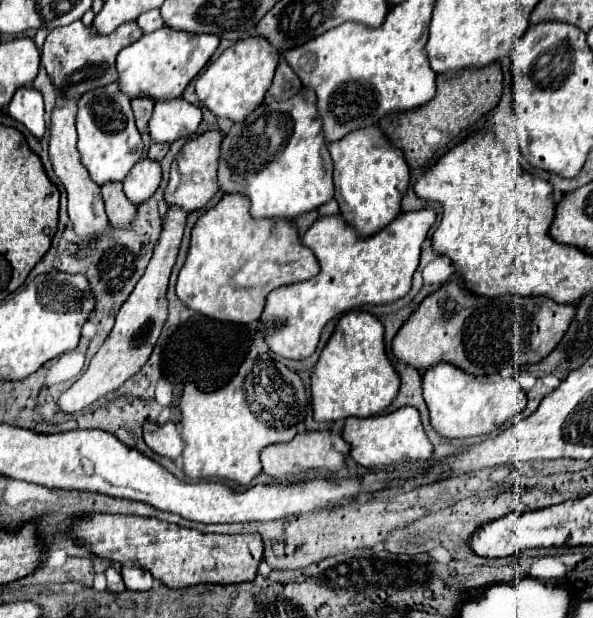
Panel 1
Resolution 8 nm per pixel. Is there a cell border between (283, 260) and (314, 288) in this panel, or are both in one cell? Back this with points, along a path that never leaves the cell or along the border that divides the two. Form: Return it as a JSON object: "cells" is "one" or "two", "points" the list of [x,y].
{"cells":"two","points":[[253,325],[260,319],[266,298],[271,291],[279,287],[286,287],[293,283],[312,279],[318,274]]}

